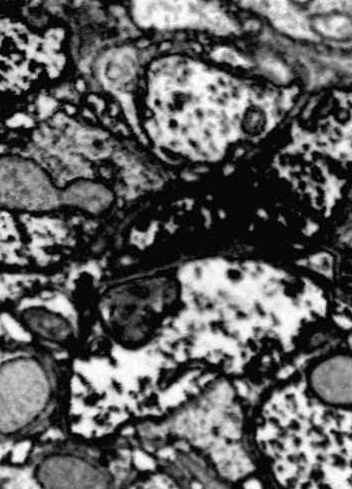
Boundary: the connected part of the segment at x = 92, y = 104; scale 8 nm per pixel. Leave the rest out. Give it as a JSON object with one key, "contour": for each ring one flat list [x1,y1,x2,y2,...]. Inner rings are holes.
{"contour":[[88,93,88,95,84,97,84,103,86,103,96,115,102,115,102,113,106,111,106,107,108,107,108,101,106,101,102,95,94,95,94,93]]}

